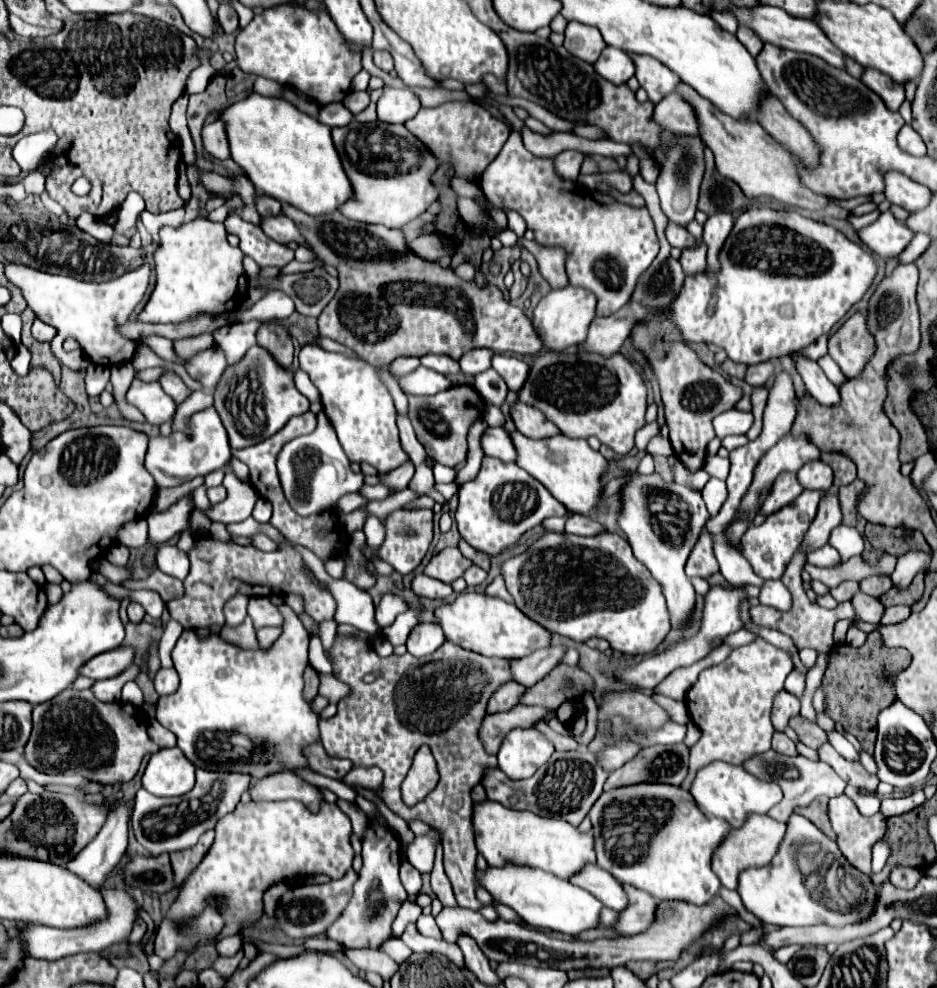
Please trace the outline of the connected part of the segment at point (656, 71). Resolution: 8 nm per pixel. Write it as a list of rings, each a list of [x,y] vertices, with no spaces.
[[[631,56],[635,60],[635,78],[641,88],[647,92],[649,100],[657,104],[663,96],[671,94],[679,82],[679,76],[673,74],[665,64],[653,60],[653,56]]]

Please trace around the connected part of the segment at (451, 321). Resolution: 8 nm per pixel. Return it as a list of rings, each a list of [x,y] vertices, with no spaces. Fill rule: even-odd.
[[[283,204],[281,212],[293,218],[317,256],[339,270],[339,290],[319,316],[319,334],[355,350],[365,362],[383,366],[399,356],[425,354],[449,354],[459,360],[473,348],[531,356],[543,350],[529,316],[505,302],[497,286],[481,288],[461,280],[453,270],[417,258],[405,248],[399,230],[353,222],[339,212],[309,216],[291,204]],[[393,310],[399,320],[395,330]]]

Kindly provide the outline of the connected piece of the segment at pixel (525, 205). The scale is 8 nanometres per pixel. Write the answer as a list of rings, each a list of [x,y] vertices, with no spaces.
[[[515,130],[511,132],[511,136],[509,136],[507,144],[503,146],[503,150],[499,152],[499,156],[497,156],[497,158],[487,166],[487,170],[483,172],[483,176],[481,176],[481,180],[479,180],[479,186],[481,186],[481,190],[485,192],[485,196],[489,198],[489,202],[491,202],[495,208],[501,208],[503,212],[511,212],[511,210],[513,210],[513,212],[521,214],[523,220],[527,222],[527,228],[533,230],[535,242],[537,242],[539,246],[545,246],[545,248],[557,246],[557,248],[563,248],[563,250],[565,250],[565,254],[567,254],[567,258],[565,258],[565,270],[567,270],[567,276],[569,276],[569,284],[573,284],[573,286],[577,286],[577,288],[585,288],[585,290],[589,290],[589,292],[593,292],[593,294],[597,296],[597,316],[609,316],[609,314],[617,312],[619,308],[623,308],[623,306],[629,302],[629,296],[633,294],[633,288],[635,288],[639,276],[649,268],[651,260],[653,260],[653,258],[657,256],[657,252],[659,252],[659,240],[657,240],[657,234],[655,234],[655,224],[653,224],[653,220],[651,220],[647,208],[631,208],[631,206],[627,206],[627,204],[617,204],[617,202],[615,202],[615,204],[599,204],[599,202],[593,198],[593,194],[591,194],[585,186],[581,186],[579,182],[561,180],[561,178],[557,176],[555,168],[553,168],[553,158],[539,158],[539,156],[533,156],[533,154],[523,146],[523,142],[521,142],[521,132],[515,132]]]

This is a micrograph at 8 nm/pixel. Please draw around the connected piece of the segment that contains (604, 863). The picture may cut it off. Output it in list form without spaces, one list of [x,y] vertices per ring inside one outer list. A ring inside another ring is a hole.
[[[629,784],[627,788],[611,788],[593,804],[589,818],[593,824],[597,866],[613,874],[619,882],[633,884],[657,900],[687,900],[699,906],[719,892],[721,882],[711,870],[711,856],[731,826],[721,818],[705,816],[693,796],[683,788],[669,784]]]

